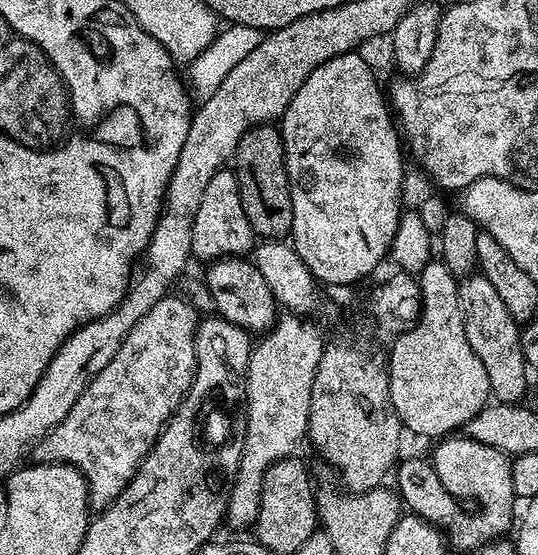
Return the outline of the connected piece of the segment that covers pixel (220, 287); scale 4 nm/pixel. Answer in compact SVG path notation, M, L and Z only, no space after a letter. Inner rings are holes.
M225 255L211 262L207 269L208 289L212 292L215 312L219 316L253 335L263 335L276 324L278 302L270 287L266 287L266 279L262 279L262 271L258 271L255 260L240 255Z

